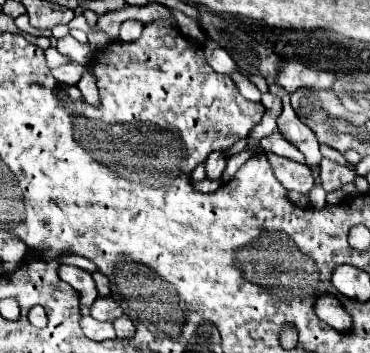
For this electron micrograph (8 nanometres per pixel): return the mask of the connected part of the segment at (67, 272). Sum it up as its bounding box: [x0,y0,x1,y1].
[58,265,98,315]

